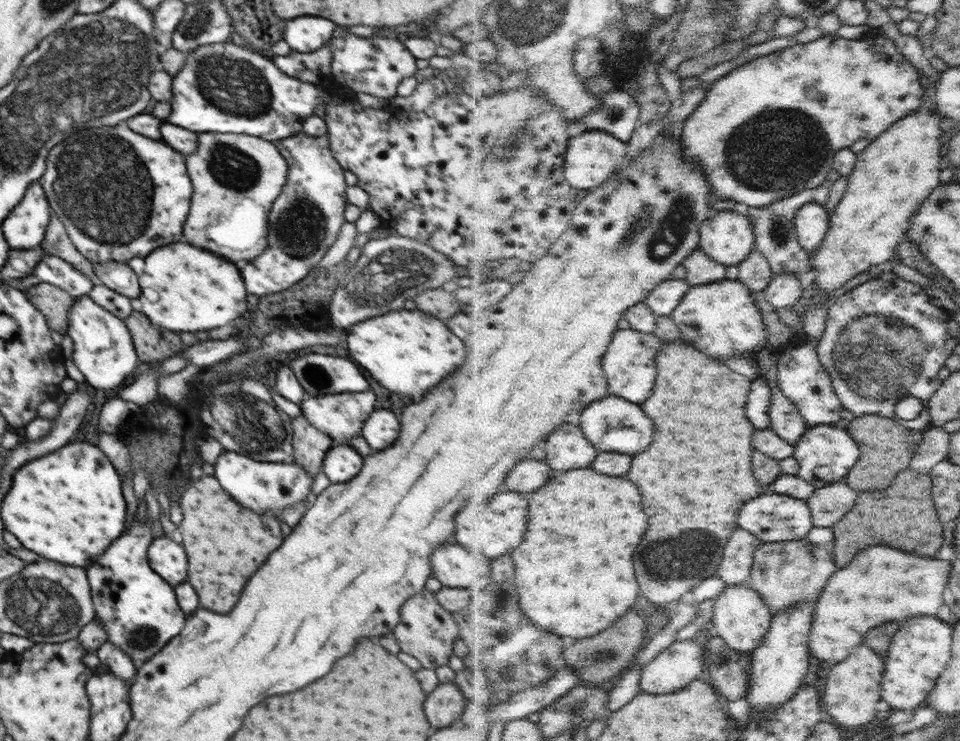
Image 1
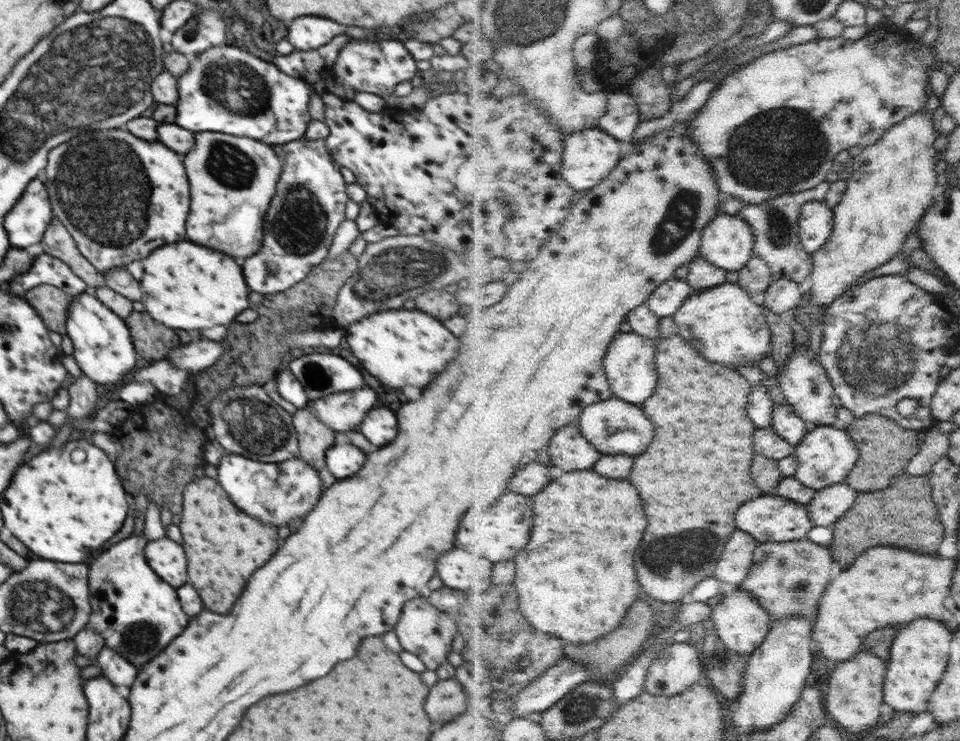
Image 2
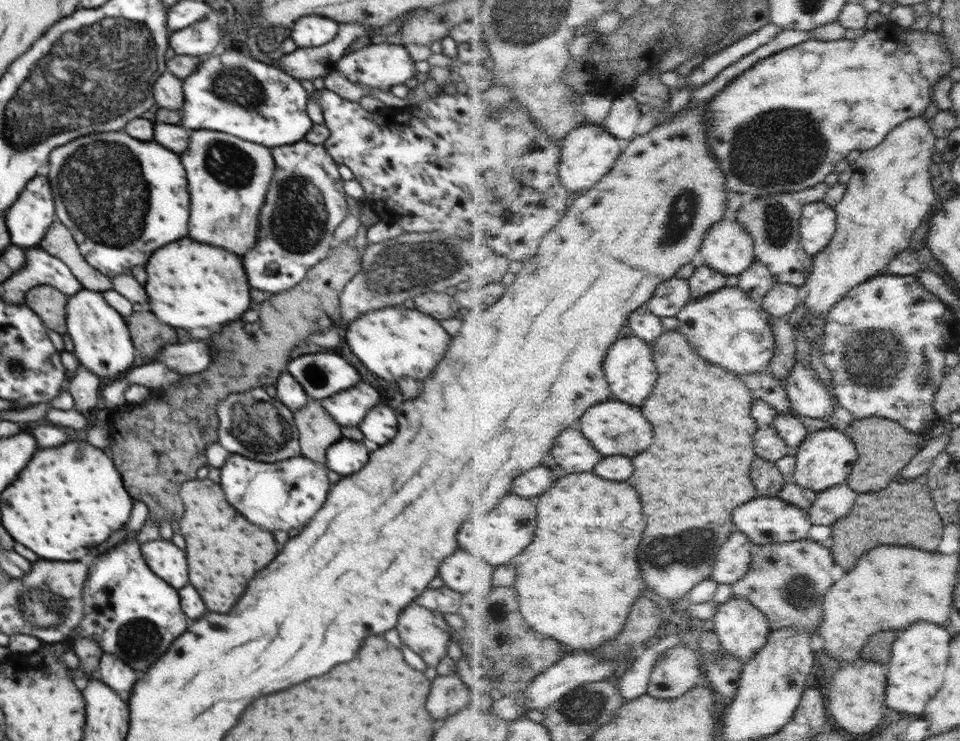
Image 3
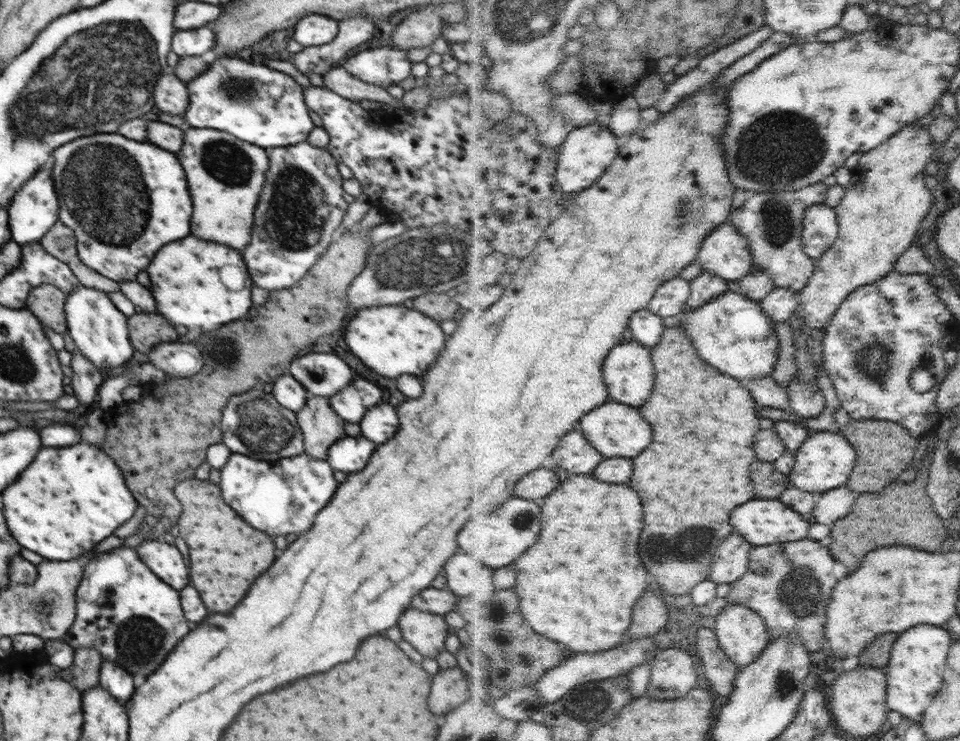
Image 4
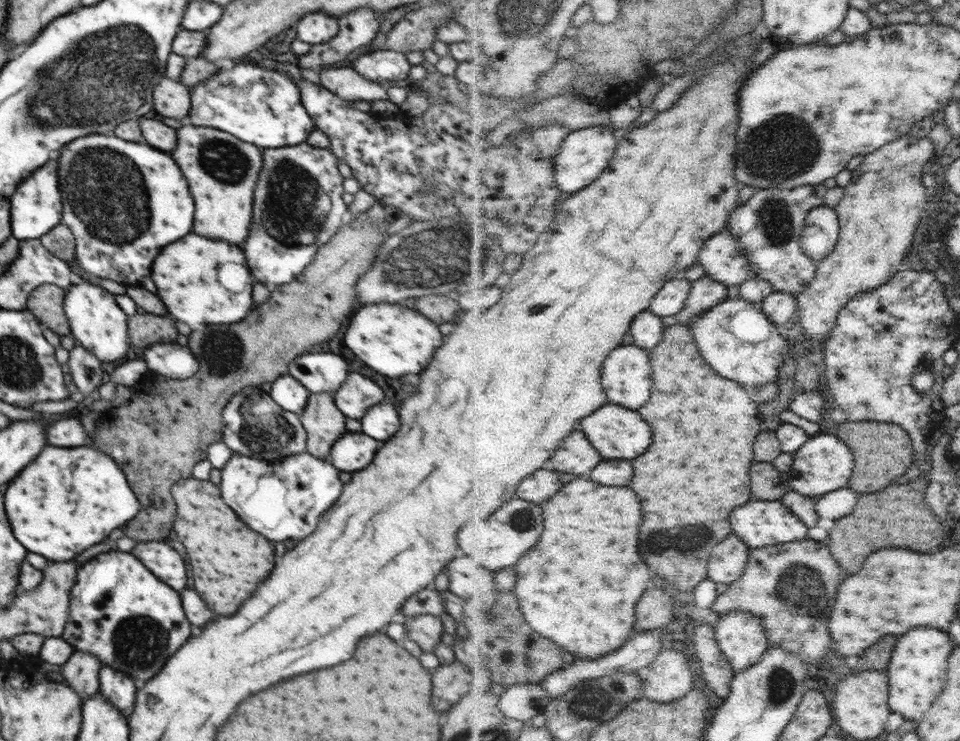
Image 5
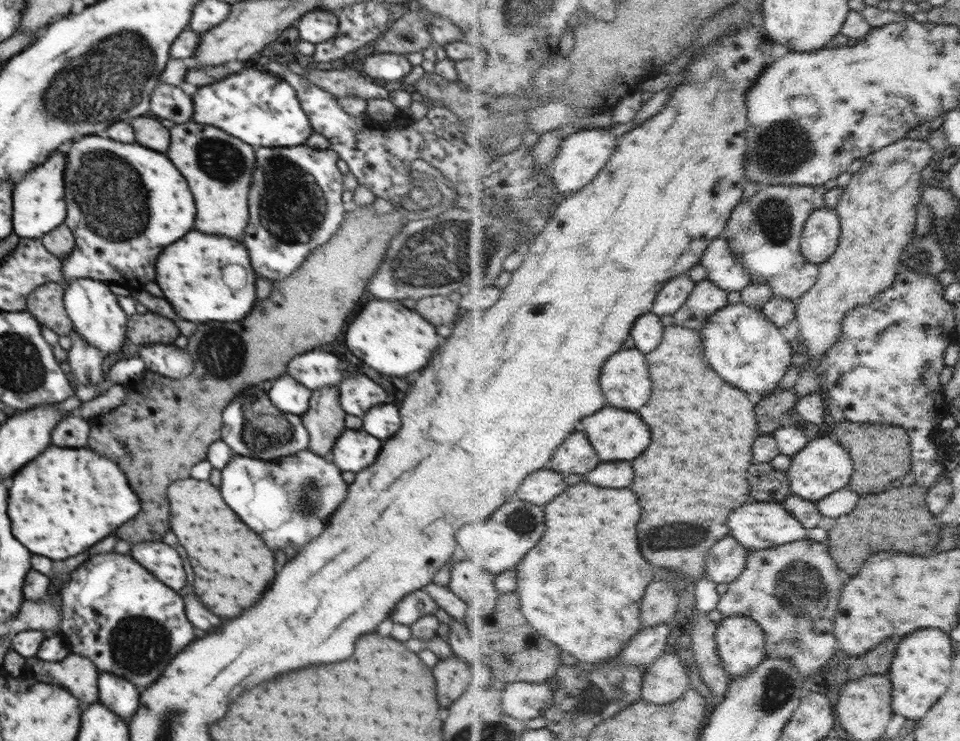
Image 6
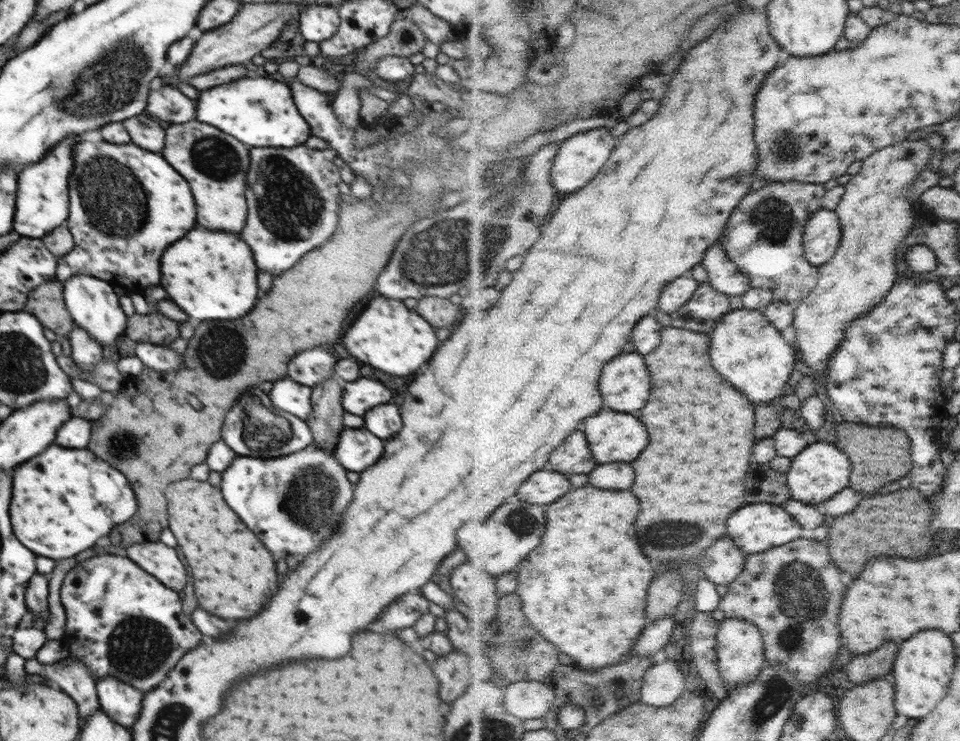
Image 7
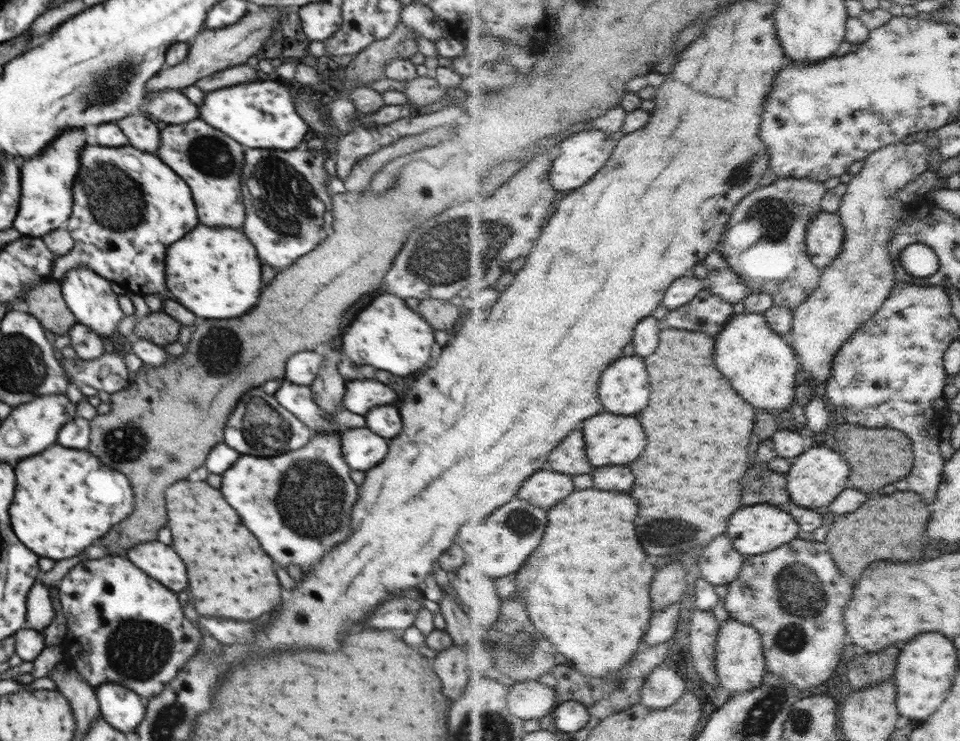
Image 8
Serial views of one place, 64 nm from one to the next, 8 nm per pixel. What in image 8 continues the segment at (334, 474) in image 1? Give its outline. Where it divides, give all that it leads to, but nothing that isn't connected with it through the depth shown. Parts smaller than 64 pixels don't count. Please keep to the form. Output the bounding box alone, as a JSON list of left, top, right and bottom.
[340,427,389,470]

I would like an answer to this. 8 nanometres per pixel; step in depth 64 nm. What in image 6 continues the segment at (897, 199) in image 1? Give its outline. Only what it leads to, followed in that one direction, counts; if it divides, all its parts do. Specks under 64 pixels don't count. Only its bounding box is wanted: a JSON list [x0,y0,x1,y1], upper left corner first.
[797,137,934,364]

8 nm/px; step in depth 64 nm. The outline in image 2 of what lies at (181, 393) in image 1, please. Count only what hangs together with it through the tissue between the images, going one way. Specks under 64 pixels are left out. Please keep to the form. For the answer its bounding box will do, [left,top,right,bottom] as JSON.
[133,359,192,397]

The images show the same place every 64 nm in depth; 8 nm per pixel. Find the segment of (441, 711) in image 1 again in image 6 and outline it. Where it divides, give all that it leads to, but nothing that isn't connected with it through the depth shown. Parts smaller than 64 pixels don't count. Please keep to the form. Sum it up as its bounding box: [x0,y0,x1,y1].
[434,654,475,706]

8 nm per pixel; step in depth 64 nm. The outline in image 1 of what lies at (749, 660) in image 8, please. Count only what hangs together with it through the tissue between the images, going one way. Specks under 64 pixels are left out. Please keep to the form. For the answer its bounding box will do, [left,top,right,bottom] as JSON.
[713,583,774,653]

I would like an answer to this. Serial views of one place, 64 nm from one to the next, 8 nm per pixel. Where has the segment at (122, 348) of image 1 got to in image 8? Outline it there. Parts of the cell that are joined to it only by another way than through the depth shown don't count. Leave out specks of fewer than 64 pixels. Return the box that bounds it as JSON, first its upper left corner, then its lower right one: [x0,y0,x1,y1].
[60,268,129,338]

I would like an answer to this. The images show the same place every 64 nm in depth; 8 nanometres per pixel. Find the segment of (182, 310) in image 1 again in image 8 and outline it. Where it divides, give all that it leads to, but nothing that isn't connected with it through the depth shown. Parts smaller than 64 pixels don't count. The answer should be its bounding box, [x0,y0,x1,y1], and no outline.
[166,224,262,318]

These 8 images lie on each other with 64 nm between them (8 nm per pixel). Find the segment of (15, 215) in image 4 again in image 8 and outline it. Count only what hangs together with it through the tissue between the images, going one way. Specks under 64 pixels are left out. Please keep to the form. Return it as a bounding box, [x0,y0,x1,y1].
[12,129,87,238]

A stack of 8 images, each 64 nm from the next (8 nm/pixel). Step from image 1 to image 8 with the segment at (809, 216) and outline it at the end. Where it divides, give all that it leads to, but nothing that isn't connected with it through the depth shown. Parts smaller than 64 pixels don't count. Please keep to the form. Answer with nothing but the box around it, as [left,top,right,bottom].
[809,211,846,271]

